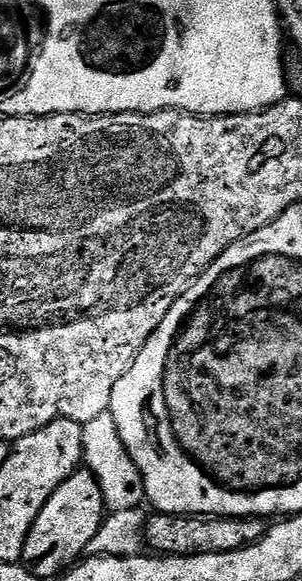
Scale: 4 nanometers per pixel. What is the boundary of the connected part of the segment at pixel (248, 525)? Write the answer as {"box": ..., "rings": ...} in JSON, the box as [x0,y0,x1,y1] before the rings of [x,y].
{"box":[145,516,269,556],"rings":[[[164,516],[147,517],[145,544],[159,554],[195,556],[199,552],[232,552],[250,544],[256,544],[269,527],[266,519],[257,516]]]}

